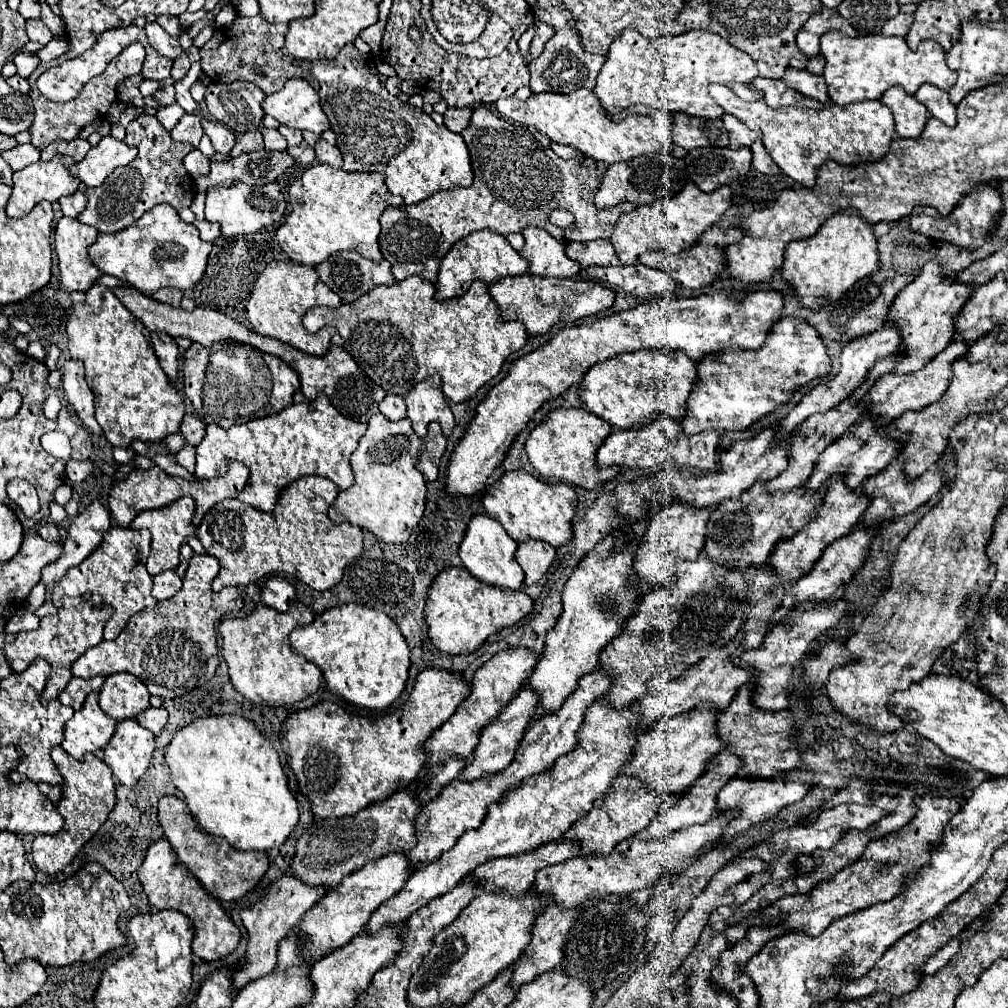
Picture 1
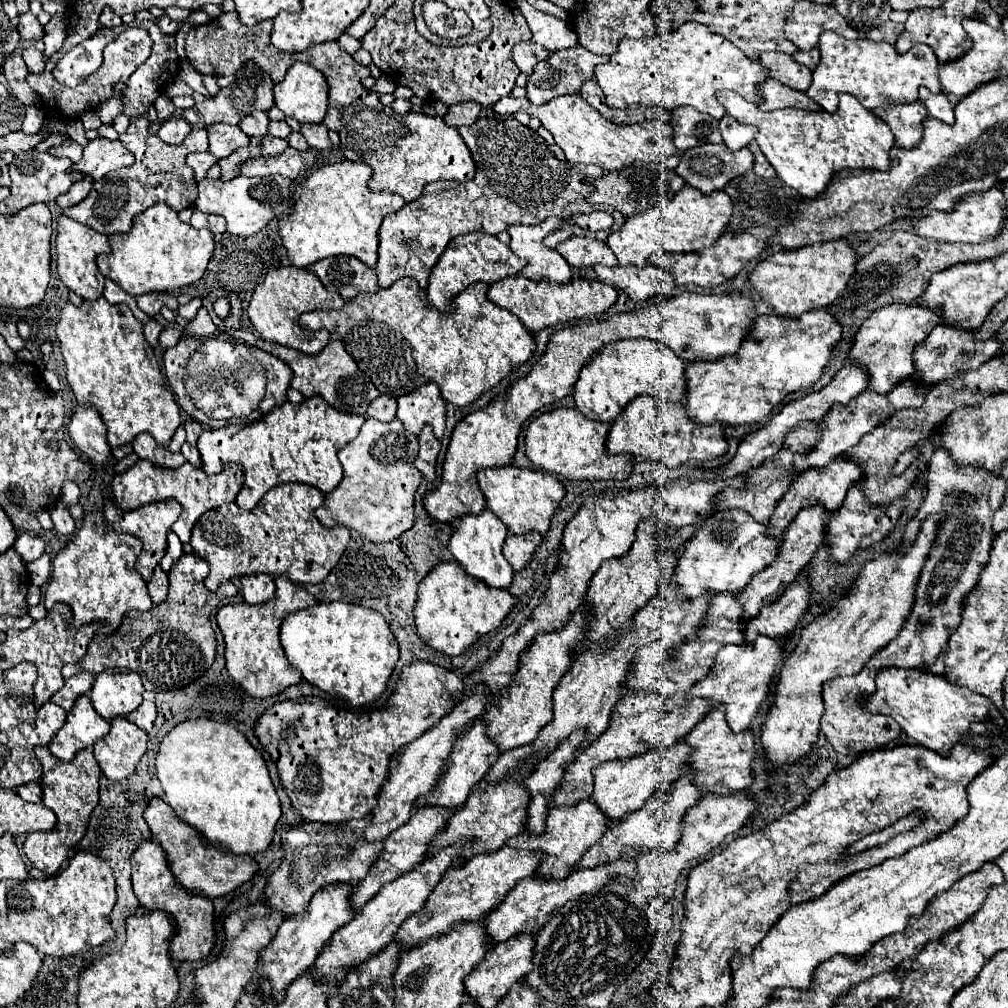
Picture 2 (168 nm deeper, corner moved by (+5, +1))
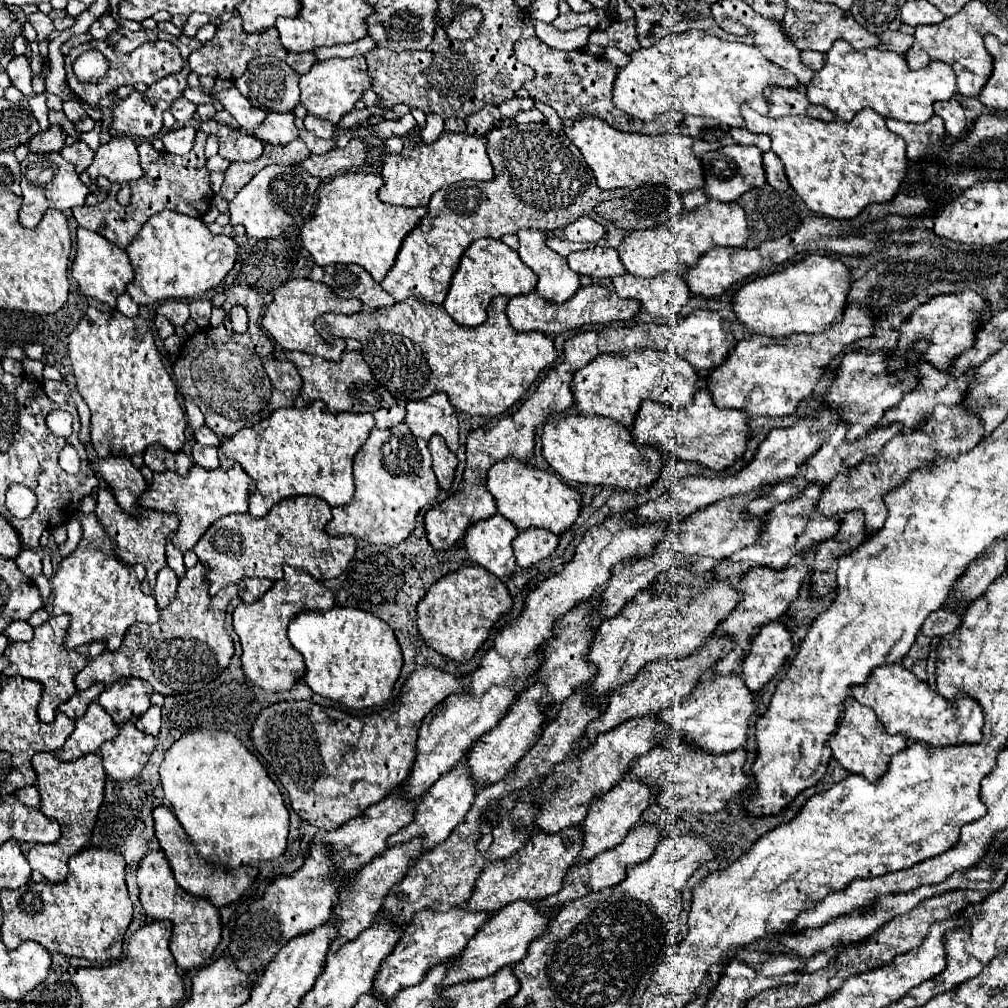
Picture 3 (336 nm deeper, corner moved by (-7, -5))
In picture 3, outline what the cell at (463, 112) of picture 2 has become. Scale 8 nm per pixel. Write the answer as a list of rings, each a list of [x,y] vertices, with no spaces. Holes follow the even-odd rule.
[[[487,104],[485,108],[473,112],[465,122],[467,122],[467,134],[471,136],[485,136],[489,130],[495,128],[495,124],[501,120],[499,108],[493,104]]]

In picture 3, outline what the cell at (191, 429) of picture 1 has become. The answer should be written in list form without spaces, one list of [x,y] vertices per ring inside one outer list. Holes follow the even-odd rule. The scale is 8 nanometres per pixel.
[[[203,426],[203,428],[199,428],[197,432],[195,432],[195,440],[199,442],[199,444],[203,444],[203,446],[219,446],[219,438],[217,438],[217,434],[213,432],[213,430],[209,430],[207,426]]]

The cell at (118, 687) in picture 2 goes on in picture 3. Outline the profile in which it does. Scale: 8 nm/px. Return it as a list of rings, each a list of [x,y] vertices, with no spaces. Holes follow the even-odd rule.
[[[121,678],[107,686],[97,702],[109,712],[113,722],[119,726],[145,714],[145,710],[151,706],[151,694],[153,688],[149,686],[149,682],[139,678]]]

